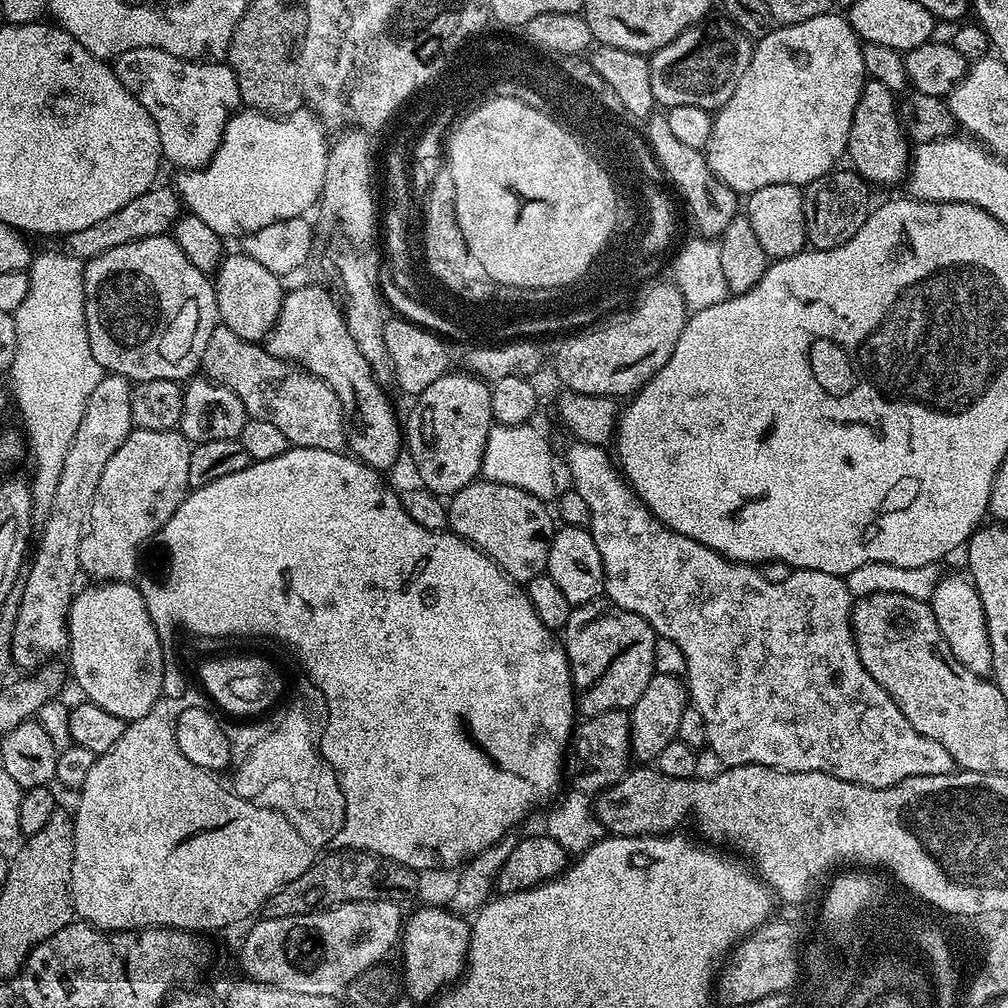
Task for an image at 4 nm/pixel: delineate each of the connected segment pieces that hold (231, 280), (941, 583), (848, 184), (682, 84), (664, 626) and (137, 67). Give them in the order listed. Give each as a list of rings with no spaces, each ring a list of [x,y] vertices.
[[[245,254],[225,255],[220,267],[214,273],[216,289],[216,314],[223,327],[234,330],[238,338],[260,342],[276,325],[278,310],[282,310],[282,302],[286,291],[280,285],[281,277],[266,270],[261,263]]]
[[[941,575],[934,586],[934,594],[930,601],[934,614],[934,622],[938,622],[938,630],[942,630],[942,638],[946,638],[946,646],[950,646],[950,654],[966,666],[976,676],[987,677],[992,671],[992,655],[990,654],[990,634],[986,630],[986,614],[982,610],[982,598],[976,592],[971,579],[967,575]]]
[[[833,170],[822,174],[802,188],[807,243],[815,250],[830,250],[834,246],[842,246],[842,242],[850,242],[850,238],[854,238],[854,234],[862,230],[862,222],[866,222],[870,211],[868,181],[862,179],[854,170],[840,171]]]
[[[705,18],[699,24],[690,26],[674,42],[659,48],[657,52],[651,53],[648,65],[650,66],[650,90],[654,90],[654,98],[657,105],[665,109],[674,106],[698,106],[709,110],[718,110],[726,102],[730,102],[730,94],[746,74],[746,66],[750,66],[752,57],[753,41],[745,36],[731,20],[719,18],[712,20]]]
[[[569,443],[568,472],[572,475],[571,487],[590,506],[590,523],[588,531],[594,538],[594,546],[598,546],[598,554],[602,554],[604,567],[604,590],[607,599],[613,604],[622,606],[622,610],[630,610],[641,616],[645,622],[656,631],[659,638],[670,638],[686,654],[686,687],[690,693],[690,704],[702,714],[706,726],[706,744],[721,760],[721,765],[734,766],[770,766],[787,772],[825,772],[834,774],[843,780],[855,784],[865,784],[871,788],[888,788],[891,784],[902,782],[915,776],[933,776],[953,771],[954,765],[950,754],[938,742],[918,734],[906,718],[902,718],[902,710],[894,706],[890,694],[870,678],[866,666],[862,666],[862,658],[858,658],[856,639],[852,637],[852,606],[854,597],[848,589],[847,579],[834,574],[822,574],[822,570],[806,570],[797,568],[789,571],[785,580],[767,580],[759,576],[755,567],[738,564],[735,560],[727,560],[721,552],[702,546],[702,542],[694,542],[694,538],[686,538],[674,530],[670,530],[658,518],[654,518],[651,510],[636,497],[636,492],[624,478],[617,461],[611,455],[604,453],[605,449],[599,444]]]
[[[144,48],[126,50],[126,54],[116,57],[114,67],[116,77],[124,83],[126,90],[130,90],[130,94],[136,96],[136,101],[147,110],[150,118],[154,118],[163,159],[167,163],[169,160],[170,163],[177,164],[177,169],[180,170],[207,166],[222,142],[228,120],[242,104],[238,82],[227,63],[197,62],[195,59],[175,57],[160,49]]]

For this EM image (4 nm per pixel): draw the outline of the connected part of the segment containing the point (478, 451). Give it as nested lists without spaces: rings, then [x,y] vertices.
[[[449,370],[438,382],[426,386],[420,395],[411,401],[408,421],[402,424],[402,436],[406,441],[406,452],[412,455],[412,464],[420,475],[419,483],[435,496],[451,498],[458,490],[472,483],[481,475],[483,452],[486,450],[488,431],[494,425],[490,410],[490,387],[479,376],[463,370]]]

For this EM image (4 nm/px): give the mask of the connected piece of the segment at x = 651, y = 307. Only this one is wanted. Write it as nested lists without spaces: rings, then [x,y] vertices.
[[[649,283],[644,288],[649,287],[637,298],[633,308],[628,308],[625,312],[613,311],[596,320],[591,326],[564,336],[568,337],[556,348],[556,376],[564,383],[563,387],[567,391],[628,398],[639,392],[642,385],[650,382],[650,378],[654,378],[654,374],[658,374],[658,370],[662,370],[662,366],[670,362],[670,354],[674,354],[674,346],[678,346],[678,338],[686,326],[690,313],[675,283],[656,283]]]

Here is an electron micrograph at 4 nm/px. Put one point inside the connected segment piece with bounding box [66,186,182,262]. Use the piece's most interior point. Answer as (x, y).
(153, 213)

